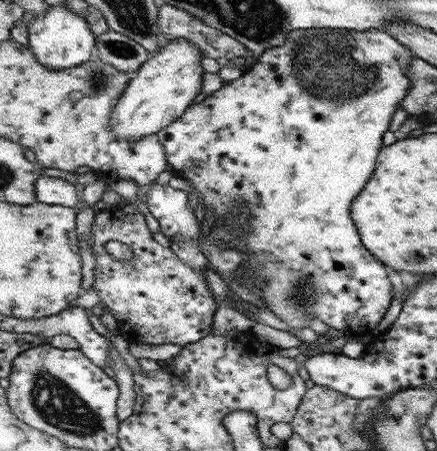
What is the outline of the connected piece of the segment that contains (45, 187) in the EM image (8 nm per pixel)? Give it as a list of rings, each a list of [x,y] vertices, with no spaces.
[[[40,177],[37,181],[37,196],[42,203],[75,208],[78,208],[78,203],[82,201],[76,184],[73,185],[62,177]]]

